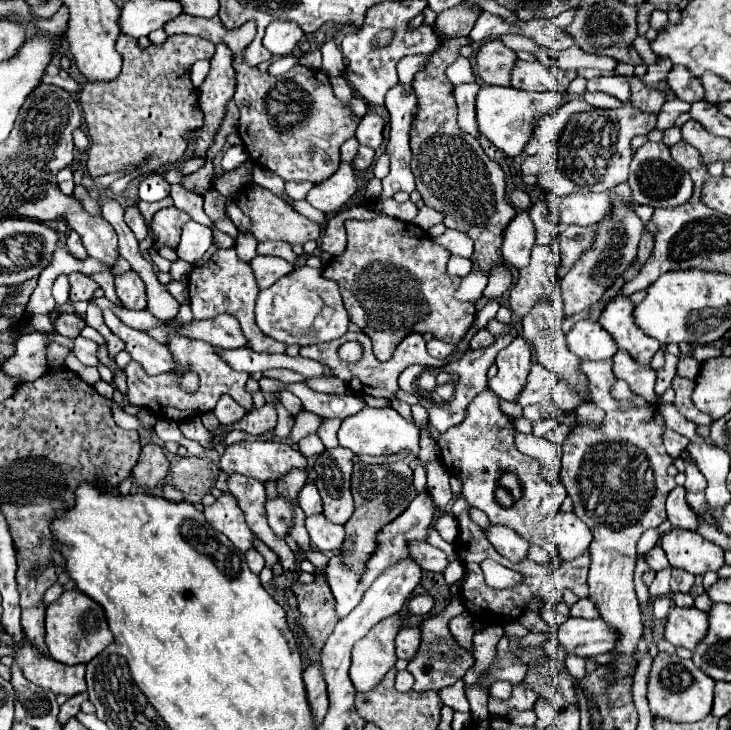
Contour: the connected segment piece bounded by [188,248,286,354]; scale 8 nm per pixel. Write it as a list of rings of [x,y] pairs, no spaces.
[[[234,248],[216,250],[206,264],[194,268],[192,274],[190,274],[190,280],[188,280],[188,292],[190,292],[190,308],[192,308],[196,320],[210,320],[210,318],[216,318],[218,314],[232,314],[240,322],[240,328],[242,328],[242,332],[248,340],[246,346],[250,350],[266,352],[266,354],[286,350],[284,342],[276,342],[276,340],[268,338],[256,326],[256,322],[254,322],[254,304],[256,304],[256,296],[260,294],[260,288],[256,286],[250,264],[242,262],[236,256]]]

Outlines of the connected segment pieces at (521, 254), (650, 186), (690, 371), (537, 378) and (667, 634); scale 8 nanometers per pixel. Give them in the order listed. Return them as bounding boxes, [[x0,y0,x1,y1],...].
[[501,212,535,268],[628,142,692,208],[678,354,700,380],[516,364,558,406],[664,606,708,650]]

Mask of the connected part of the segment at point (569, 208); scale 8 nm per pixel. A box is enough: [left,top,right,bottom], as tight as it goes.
[548,192,612,226]

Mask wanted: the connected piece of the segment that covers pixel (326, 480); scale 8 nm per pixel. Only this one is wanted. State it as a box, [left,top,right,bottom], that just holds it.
[314,446,354,524]

